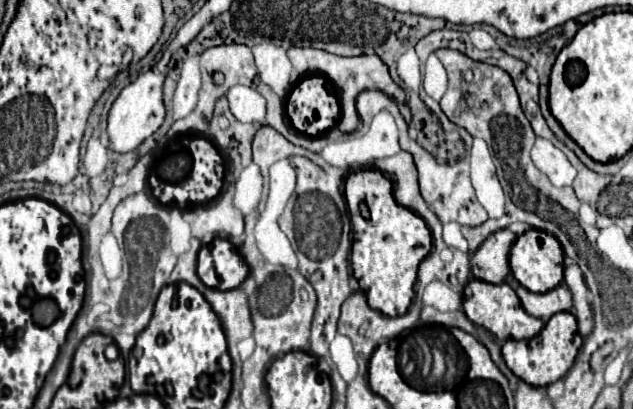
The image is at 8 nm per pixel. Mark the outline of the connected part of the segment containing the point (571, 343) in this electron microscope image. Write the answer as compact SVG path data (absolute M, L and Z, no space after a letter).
M564 311L564 313L556 313L536 337L524 339L524 341L508 339L502 347L502 355L504 355L506 365L520 379L524 379L526 383L536 385L536 387L546 387L566 375L566 371L574 363L580 347L582 347L582 337L576 333L576 317L568 311Z

